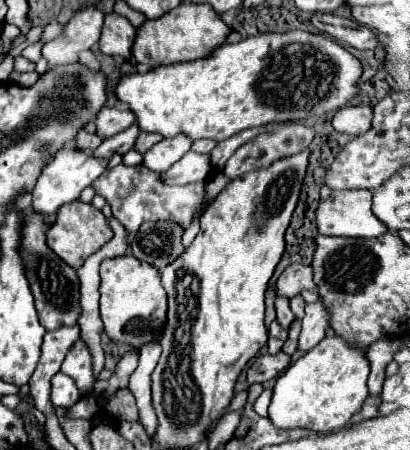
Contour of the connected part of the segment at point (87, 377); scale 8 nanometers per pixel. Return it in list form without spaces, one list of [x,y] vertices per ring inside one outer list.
[[[78,341],[70,353],[66,355],[60,371],[68,377],[74,379],[78,391],[82,397],[92,393],[94,387],[94,379],[92,379],[92,365],[90,365],[90,351],[86,349],[86,345],[82,345],[82,341]]]

